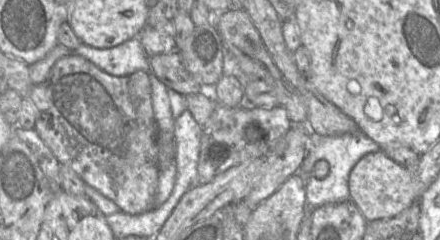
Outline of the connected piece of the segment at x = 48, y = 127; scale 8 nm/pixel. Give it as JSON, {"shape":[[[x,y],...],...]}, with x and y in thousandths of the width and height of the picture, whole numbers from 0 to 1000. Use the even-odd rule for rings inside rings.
{"shape":[[[164,225],[132,246],[116,283],[102,338],[73,358],[61,408],[70,413],[82,446],[77,538],[95,588],[118,629],[136,683],[159,696],[195,767],[216,783],[232,813],[255,833],[270,871],[286,892],[316,896],[348,867],[364,729],[357,608],[359,538],[345,446],[343,350],[332,300],[318,292],[289,317],[257,317],[223,283],[195,242]]]}

